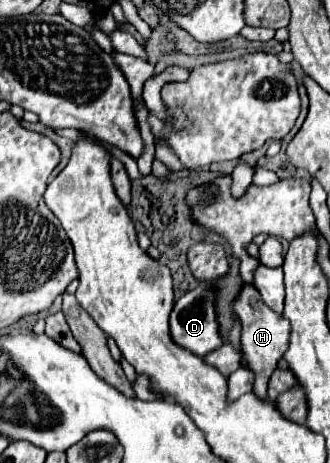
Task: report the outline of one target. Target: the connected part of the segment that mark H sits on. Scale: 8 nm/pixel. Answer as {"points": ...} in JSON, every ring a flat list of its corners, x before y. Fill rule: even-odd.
{"points":[[244,284,238,292,238,296,232,302,234,312,238,314,240,322,242,322,242,350,244,356,248,360,250,370,254,372,254,394,262,400,266,400,266,384,272,376,272,372,276,370,278,360,284,356,284,350,288,348,288,334,290,334,290,322,284,320,282,316,278,316,276,312,268,310,268,306,264,306,260,294,254,290,254,286]]}

